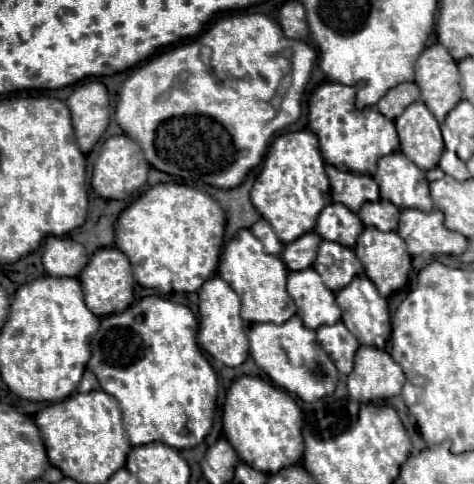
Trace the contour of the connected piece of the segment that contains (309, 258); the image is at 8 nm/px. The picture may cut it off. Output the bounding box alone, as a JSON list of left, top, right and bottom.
[282,232,322,270]

